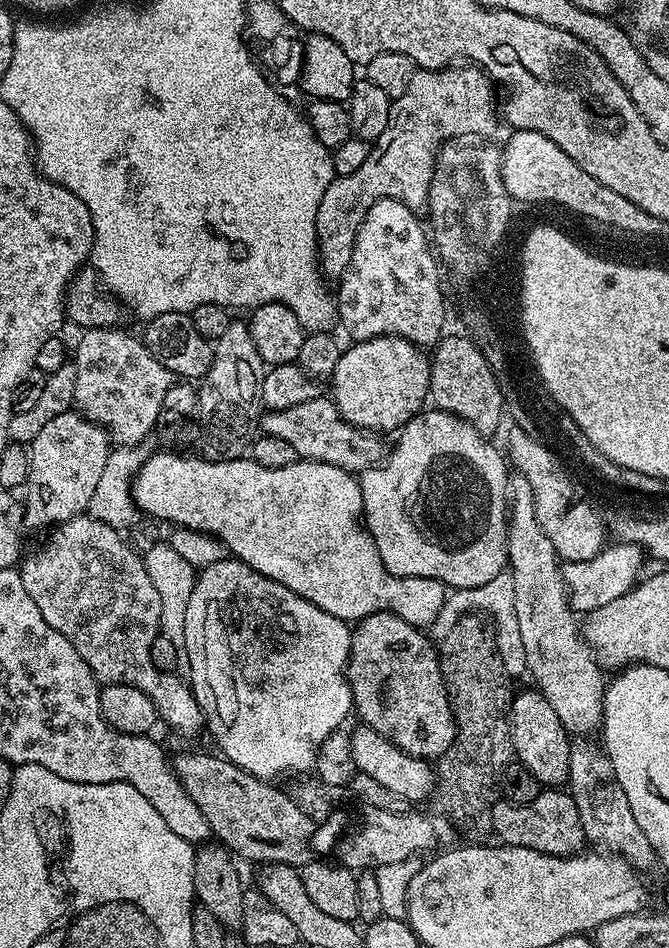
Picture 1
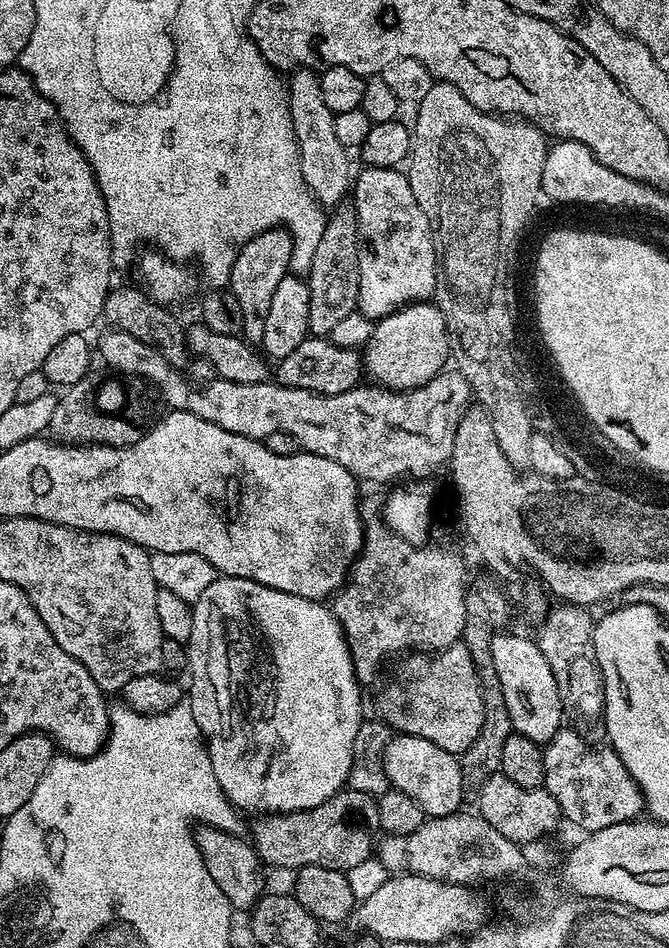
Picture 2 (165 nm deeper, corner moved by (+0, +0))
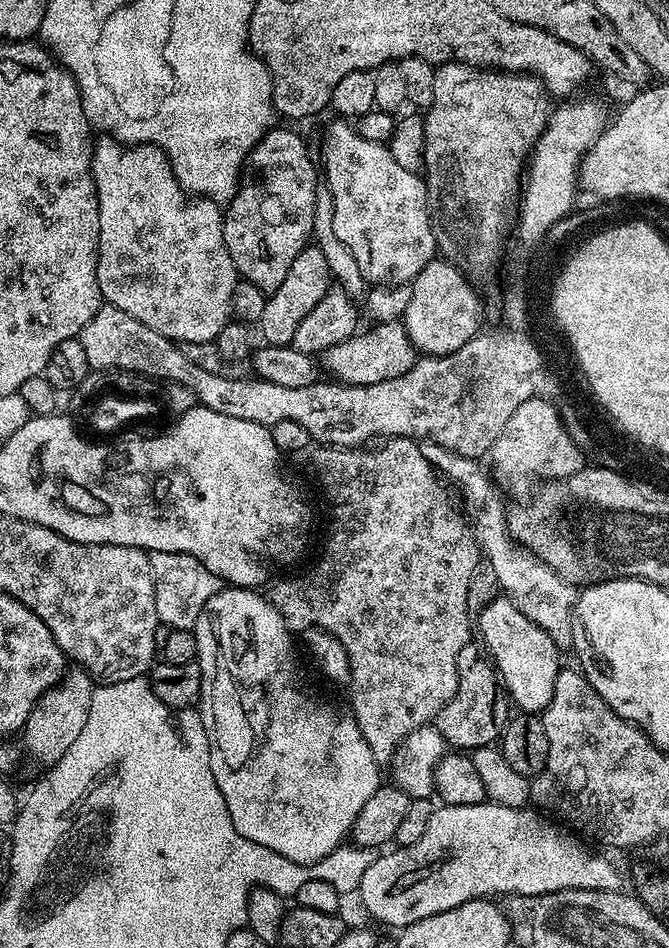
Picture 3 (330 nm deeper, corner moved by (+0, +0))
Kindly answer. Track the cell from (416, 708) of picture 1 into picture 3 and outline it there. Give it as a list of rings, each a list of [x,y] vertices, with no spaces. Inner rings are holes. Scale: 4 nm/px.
[[[469,642],[466,646],[462,646],[456,665],[458,666],[458,690],[454,698],[448,701],[448,705],[436,716],[434,727],[440,732],[446,744],[456,750],[471,750],[495,745],[502,732],[501,725],[499,723],[496,725],[495,712],[498,673],[487,651],[476,642]]]

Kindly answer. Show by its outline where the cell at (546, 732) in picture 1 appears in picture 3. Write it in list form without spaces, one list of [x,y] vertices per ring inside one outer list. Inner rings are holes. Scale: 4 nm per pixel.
[[[497,598],[486,605],[478,613],[480,632],[484,635],[483,647],[486,649],[497,673],[502,681],[502,688],[508,691],[508,696],[517,704],[524,714],[543,713],[544,707],[552,701],[554,682],[560,673],[561,649],[555,640],[539,628],[518,606],[507,598]]]

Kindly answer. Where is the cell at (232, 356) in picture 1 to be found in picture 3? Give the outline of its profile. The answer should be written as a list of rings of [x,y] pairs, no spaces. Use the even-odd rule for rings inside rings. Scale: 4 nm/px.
[[[273,126],[254,146],[248,156],[246,175],[223,209],[226,250],[230,250],[230,258],[236,271],[243,279],[254,282],[254,286],[261,288],[265,294],[270,294],[278,290],[278,286],[282,286],[294,258],[298,258],[298,254],[302,254],[302,250],[309,247],[318,191],[316,166],[318,170],[317,161],[316,164],[312,161],[312,152],[308,149],[307,142],[298,133],[291,132],[288,128]]]

